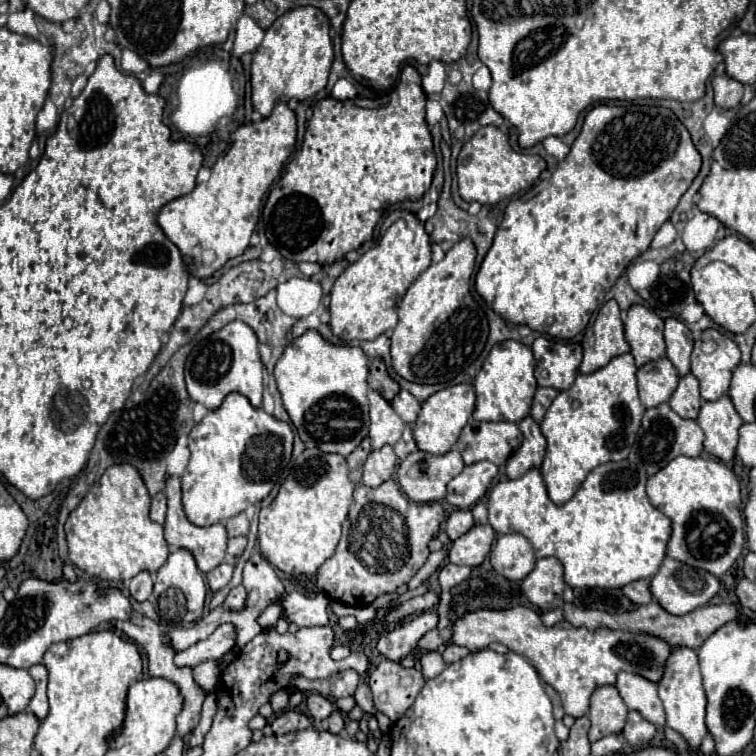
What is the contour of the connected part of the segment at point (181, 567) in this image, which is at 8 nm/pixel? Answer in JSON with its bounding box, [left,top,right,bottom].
[154,549,206,629]

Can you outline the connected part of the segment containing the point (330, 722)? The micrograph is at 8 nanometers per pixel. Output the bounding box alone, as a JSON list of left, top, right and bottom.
[322,709,344,733]

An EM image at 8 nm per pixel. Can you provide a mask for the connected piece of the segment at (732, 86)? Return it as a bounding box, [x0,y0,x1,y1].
[712,75,744,109]

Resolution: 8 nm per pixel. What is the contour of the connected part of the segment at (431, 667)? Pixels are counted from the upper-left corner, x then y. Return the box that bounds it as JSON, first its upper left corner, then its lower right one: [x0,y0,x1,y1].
[420,651,446,679]

